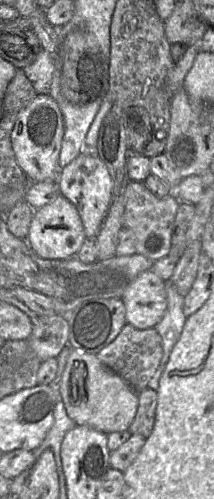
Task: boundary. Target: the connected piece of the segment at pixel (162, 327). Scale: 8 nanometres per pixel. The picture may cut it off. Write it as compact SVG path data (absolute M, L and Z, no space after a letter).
M167 283L166 287L166 297L167 309L165 314L161 321L153 327L161 336L163 347L160 364L147 386L147 388L154 390L159 387L160 377L165 370L170 353L178 341L187 319L183 313L184 297L169 283Z

